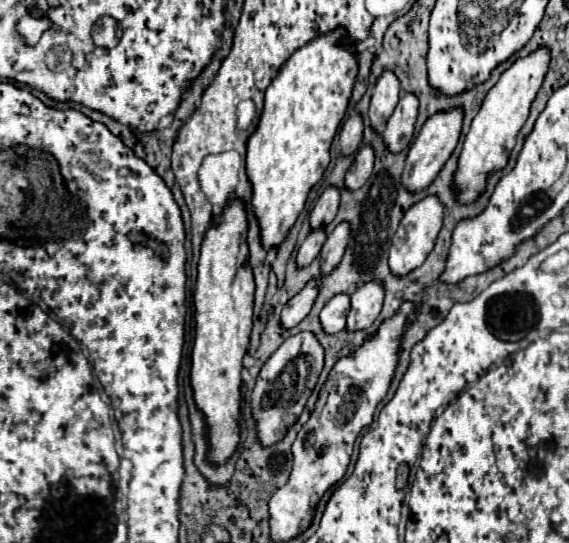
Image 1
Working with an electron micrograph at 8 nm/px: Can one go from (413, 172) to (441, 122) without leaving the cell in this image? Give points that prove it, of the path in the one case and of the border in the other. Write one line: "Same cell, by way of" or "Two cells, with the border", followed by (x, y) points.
Same cell, by way of (438, 144)

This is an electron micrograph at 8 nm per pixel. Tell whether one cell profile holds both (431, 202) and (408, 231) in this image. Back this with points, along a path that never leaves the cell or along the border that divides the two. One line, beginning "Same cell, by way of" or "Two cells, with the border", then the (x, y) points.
Same cell, by way of (414, 234)

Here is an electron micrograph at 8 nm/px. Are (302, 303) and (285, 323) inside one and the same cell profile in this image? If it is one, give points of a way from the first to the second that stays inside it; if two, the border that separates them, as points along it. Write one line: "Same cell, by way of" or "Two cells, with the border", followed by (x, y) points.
Same cell, by way of (293, 313)

